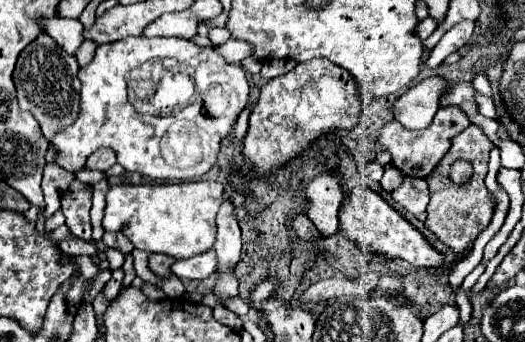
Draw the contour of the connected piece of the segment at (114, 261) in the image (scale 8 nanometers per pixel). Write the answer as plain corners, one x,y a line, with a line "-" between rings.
91,239
89,242
94,244
98,250
105,252
106,259
109,262
109,268
112,271
122,267
125,260
125,256
122,255
120,251
105,246
102,241
95,242
93,239

